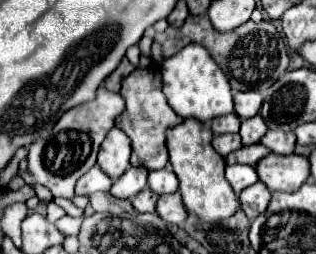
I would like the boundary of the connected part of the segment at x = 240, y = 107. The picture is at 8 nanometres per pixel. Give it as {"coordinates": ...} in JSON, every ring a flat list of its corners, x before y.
{"coordinates":[[245,91,245,93,235,93,235,113,241,119,249,119,259,113,263,103,263,95,259,91]]}

